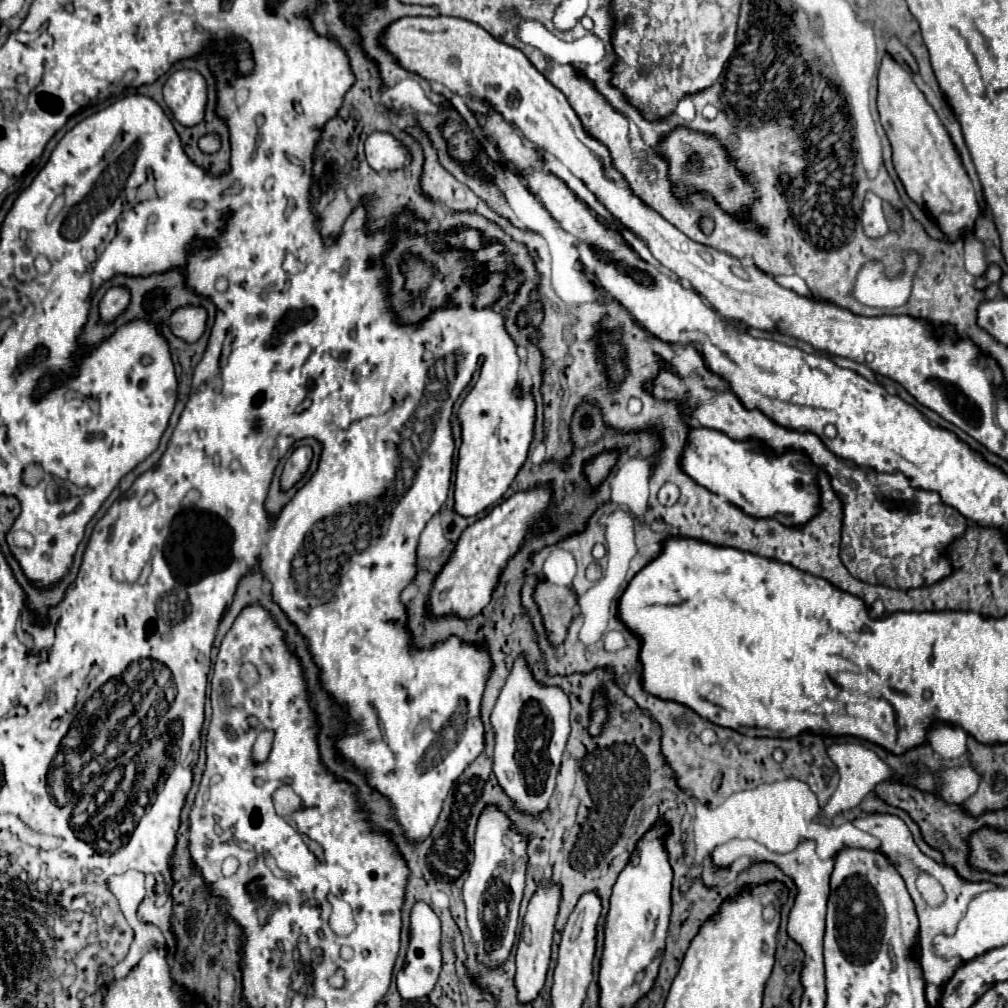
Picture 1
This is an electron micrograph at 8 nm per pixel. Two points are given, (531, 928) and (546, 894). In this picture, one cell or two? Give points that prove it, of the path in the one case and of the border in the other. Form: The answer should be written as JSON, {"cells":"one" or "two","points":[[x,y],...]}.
{"cells":"one","points":[[543,911]]}

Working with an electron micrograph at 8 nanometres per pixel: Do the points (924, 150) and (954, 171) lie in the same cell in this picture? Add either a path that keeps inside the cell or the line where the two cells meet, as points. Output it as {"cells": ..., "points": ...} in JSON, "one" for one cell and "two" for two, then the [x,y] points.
{"cells":"one","points":[[924,159],[936,161],[949,175]]}

